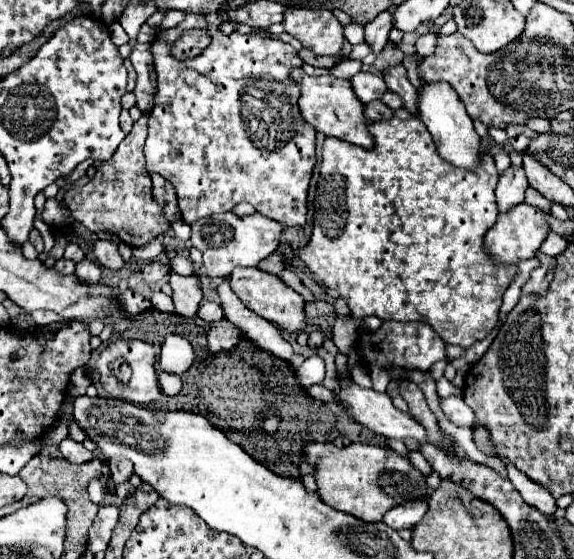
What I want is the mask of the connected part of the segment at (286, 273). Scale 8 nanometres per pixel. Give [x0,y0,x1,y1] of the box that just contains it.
[279,268,315,302]

